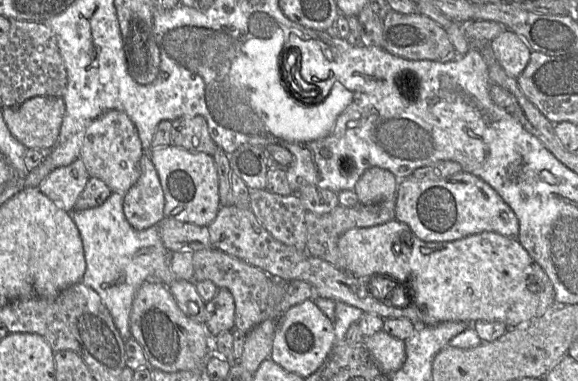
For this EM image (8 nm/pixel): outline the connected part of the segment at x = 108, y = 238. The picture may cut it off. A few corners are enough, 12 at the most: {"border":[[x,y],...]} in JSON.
{"border":[[124,194],[73,210],[98,293],[124,340],[139,287],[170,261]]}

